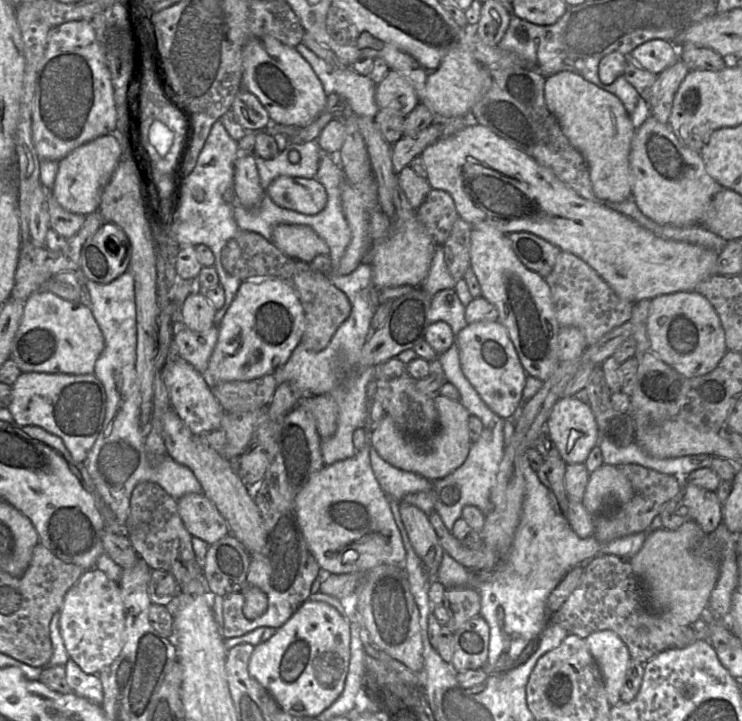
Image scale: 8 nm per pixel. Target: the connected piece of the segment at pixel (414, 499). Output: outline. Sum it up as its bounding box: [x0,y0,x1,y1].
[402,342,514,531]

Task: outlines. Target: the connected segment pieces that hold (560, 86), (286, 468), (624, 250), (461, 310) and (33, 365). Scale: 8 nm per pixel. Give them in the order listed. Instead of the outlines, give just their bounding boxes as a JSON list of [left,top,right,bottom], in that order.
[[544,71,636,203],[222,405,324,639],[420,120,720,303],[427,289,468,336],[10,288,104,375]]

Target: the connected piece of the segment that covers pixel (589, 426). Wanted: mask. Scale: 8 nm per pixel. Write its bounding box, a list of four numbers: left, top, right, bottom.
[546,396,599,464]

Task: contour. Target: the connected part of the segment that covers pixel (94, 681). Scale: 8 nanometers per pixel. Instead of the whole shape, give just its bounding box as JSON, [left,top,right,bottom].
[66,660,104,705]

